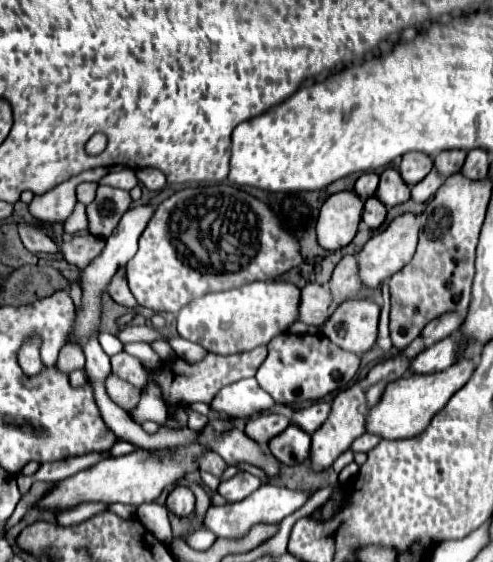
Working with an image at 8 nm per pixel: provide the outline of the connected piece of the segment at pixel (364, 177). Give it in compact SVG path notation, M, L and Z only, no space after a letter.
M361 174L359 180L355 182L355 194L361 200L367 200L367 198L375 196L377 184L379 184L379 176L377 174Z

